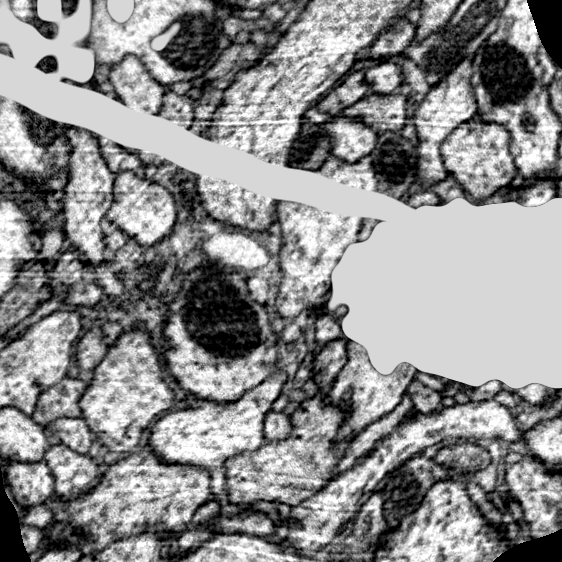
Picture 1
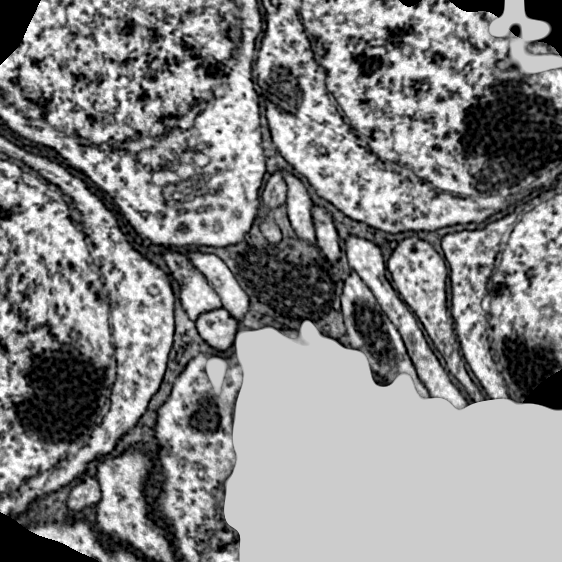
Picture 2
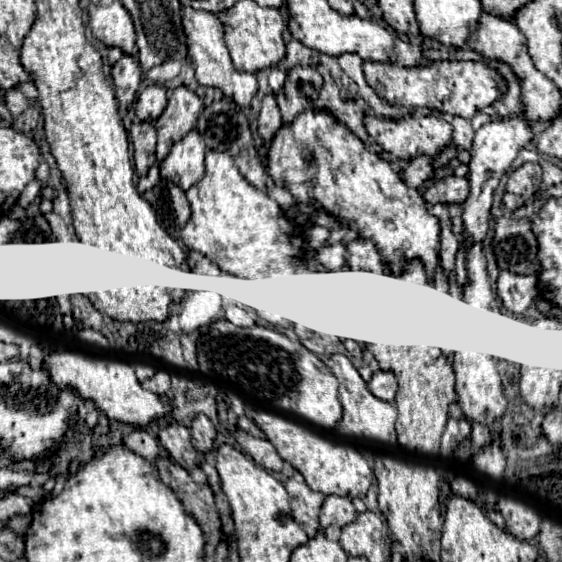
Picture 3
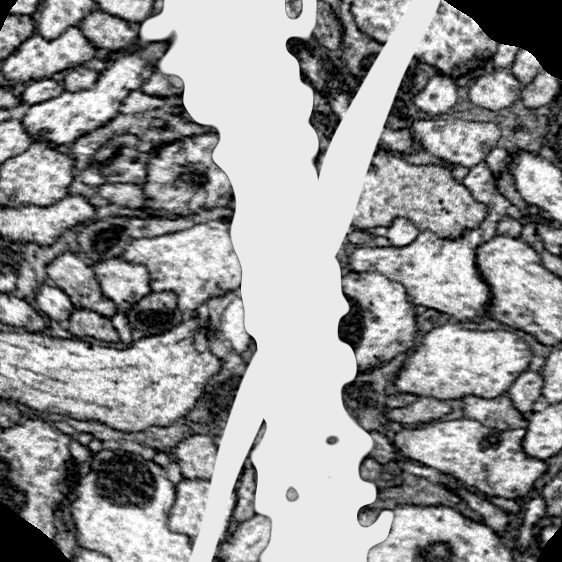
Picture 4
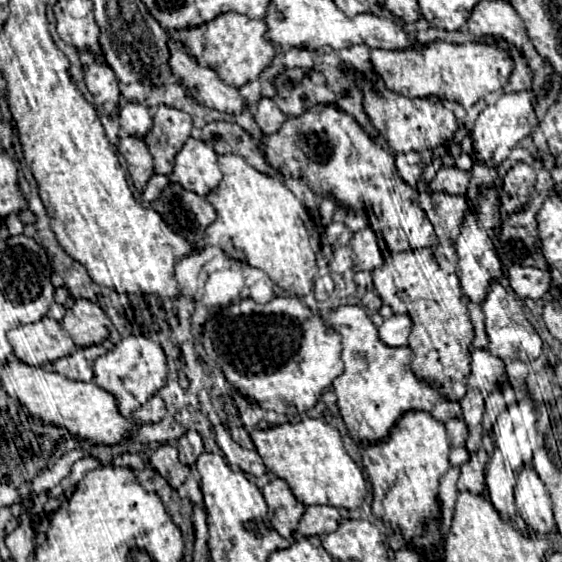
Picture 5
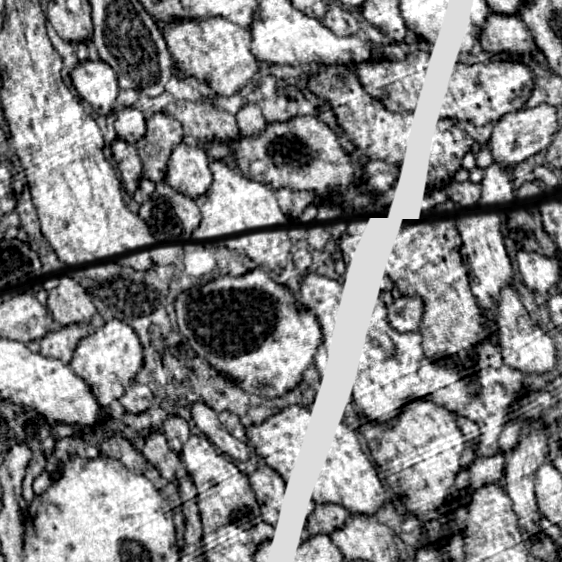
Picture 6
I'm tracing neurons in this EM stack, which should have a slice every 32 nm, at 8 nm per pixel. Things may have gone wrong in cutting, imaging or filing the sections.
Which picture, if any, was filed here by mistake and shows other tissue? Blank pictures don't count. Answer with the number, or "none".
2

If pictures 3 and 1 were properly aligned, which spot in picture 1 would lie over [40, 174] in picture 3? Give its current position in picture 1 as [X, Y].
[272, 12]

